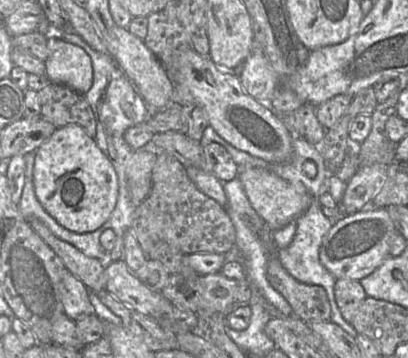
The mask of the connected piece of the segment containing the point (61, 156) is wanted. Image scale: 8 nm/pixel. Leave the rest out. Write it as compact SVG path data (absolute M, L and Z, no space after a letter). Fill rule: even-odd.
M78 124L56 128L51 137L36 151L33 185L39 202L61 226L75 233L89 233L101 228L110 218L119 196L119 179L109 158Z

